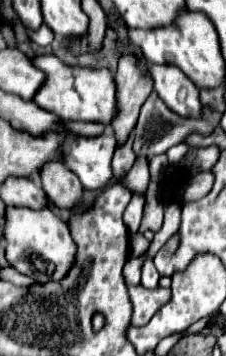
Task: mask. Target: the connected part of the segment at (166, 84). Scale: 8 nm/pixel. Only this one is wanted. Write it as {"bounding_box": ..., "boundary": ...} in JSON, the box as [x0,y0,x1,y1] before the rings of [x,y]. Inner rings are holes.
{"bounding_box":[151,66,203,118],"boundary":[[[151,66],[151,76],[155,82],[155,92],[161,100],[181,118],[201,118],[203,104],[199,100],[199,90],[193,82],[177,70],[177,66]]]}

